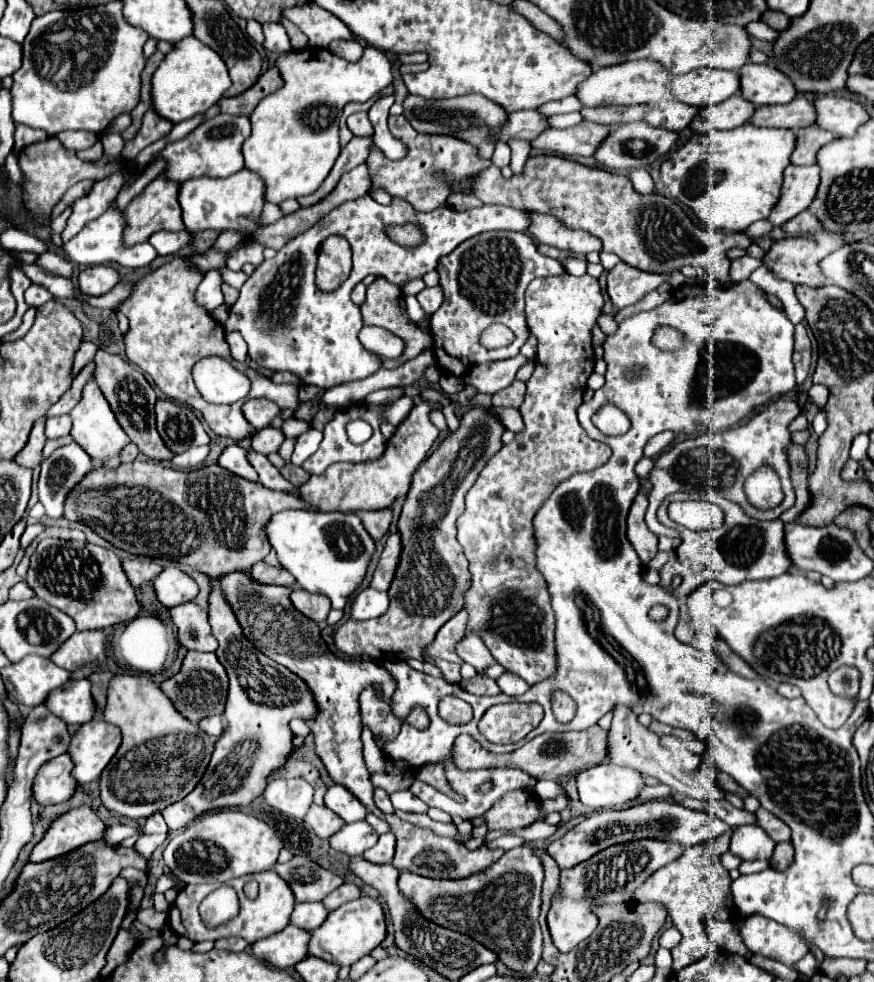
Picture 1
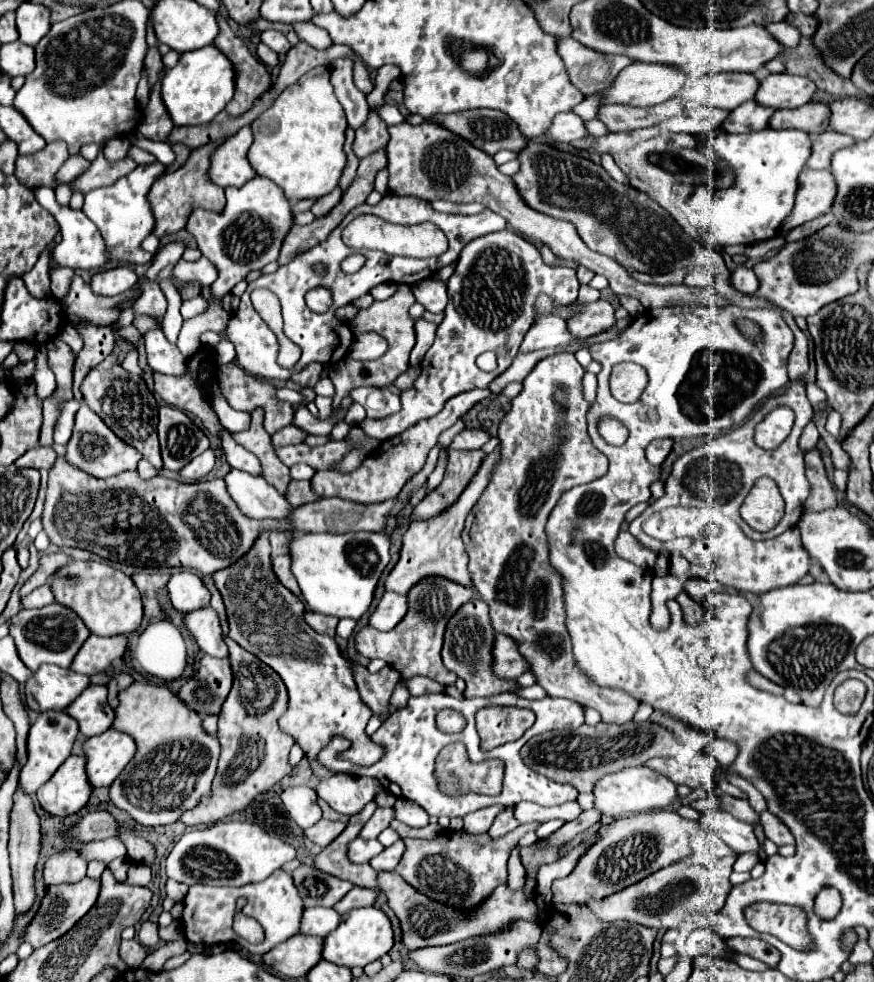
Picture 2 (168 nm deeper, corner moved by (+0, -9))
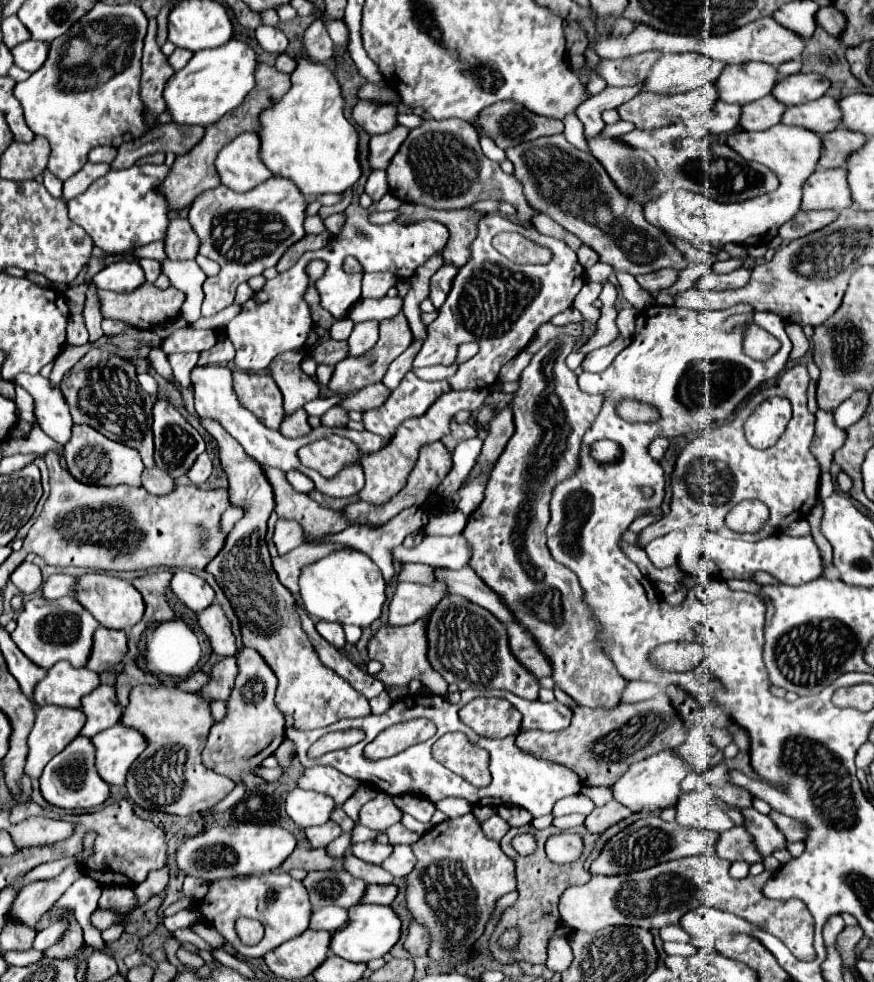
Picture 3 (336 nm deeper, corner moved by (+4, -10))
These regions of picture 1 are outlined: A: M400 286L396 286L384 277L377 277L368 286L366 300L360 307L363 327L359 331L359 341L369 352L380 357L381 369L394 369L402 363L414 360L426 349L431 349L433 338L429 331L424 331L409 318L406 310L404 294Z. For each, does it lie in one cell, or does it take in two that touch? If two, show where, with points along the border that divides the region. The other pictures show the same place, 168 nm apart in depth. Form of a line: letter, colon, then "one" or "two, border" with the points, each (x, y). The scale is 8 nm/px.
A: two, border (363, 325), (384, 327), (402, 340), (404, 348), (400, 356), (396, 358), (380, 357)

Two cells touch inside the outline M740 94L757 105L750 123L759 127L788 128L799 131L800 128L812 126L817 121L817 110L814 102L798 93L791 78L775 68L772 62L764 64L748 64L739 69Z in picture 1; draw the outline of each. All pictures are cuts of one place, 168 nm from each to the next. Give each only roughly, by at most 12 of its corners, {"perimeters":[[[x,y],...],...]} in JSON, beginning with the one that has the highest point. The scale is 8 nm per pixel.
{"perimeters":[[[772,62],[739,69],[740,94],[758,107],[797,96]],[[802,93],[791,102],[758,107],[750,123],[799,131],[817,121]]]}

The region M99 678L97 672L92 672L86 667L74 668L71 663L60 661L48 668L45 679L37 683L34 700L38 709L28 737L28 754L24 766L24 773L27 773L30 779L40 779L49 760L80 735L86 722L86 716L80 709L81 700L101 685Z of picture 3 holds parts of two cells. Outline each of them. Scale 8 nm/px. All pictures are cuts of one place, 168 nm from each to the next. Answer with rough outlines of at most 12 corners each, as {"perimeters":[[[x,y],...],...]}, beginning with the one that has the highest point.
{"perimeters":[[[67,661],[37,683],[38,707],[80,708],[101,685],[99,674]],[[80,708],[36,709],[24,773],[40,779],[49,760],[79,736]]]}

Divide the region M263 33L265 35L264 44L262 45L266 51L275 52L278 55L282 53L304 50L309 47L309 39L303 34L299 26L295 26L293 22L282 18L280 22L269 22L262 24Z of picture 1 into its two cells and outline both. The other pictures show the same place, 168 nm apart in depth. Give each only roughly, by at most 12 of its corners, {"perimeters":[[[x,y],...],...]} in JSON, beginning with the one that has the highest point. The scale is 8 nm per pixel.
{"perimeters":[[[287,18],[280,20],[293,51],[309,47],[309,39]],[[280,22],[262,24],[266,51],[278,55],[292,51]]]}

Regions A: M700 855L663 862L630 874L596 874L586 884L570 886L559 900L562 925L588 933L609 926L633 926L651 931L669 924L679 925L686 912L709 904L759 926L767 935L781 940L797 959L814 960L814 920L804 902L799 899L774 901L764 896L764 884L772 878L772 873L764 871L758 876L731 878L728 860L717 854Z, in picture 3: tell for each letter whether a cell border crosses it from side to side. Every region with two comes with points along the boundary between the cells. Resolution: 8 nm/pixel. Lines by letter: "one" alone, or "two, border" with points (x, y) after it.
A: one

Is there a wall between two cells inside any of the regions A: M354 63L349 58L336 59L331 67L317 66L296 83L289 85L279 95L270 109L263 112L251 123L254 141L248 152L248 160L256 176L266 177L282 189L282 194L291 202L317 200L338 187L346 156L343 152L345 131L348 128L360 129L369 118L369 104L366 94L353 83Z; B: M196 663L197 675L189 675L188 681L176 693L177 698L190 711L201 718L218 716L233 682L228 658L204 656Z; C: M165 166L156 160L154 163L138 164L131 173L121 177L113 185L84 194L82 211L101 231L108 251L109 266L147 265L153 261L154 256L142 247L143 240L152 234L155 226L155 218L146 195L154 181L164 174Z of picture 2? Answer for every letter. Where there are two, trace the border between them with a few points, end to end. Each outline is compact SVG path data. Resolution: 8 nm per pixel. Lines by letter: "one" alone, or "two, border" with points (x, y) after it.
A: two, border (331, 67), (330, 83), (333, 87), (334, 95), (345, 113), (348, 125)
B: one
C: one

